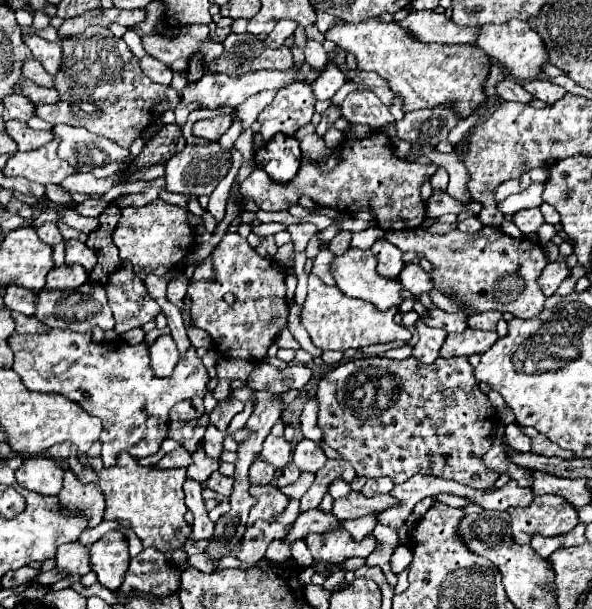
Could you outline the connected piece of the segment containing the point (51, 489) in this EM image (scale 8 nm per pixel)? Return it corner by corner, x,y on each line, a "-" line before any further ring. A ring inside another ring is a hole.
45,456
25,458
17,470
17,482
41,496
57,496
63,486
63,468

